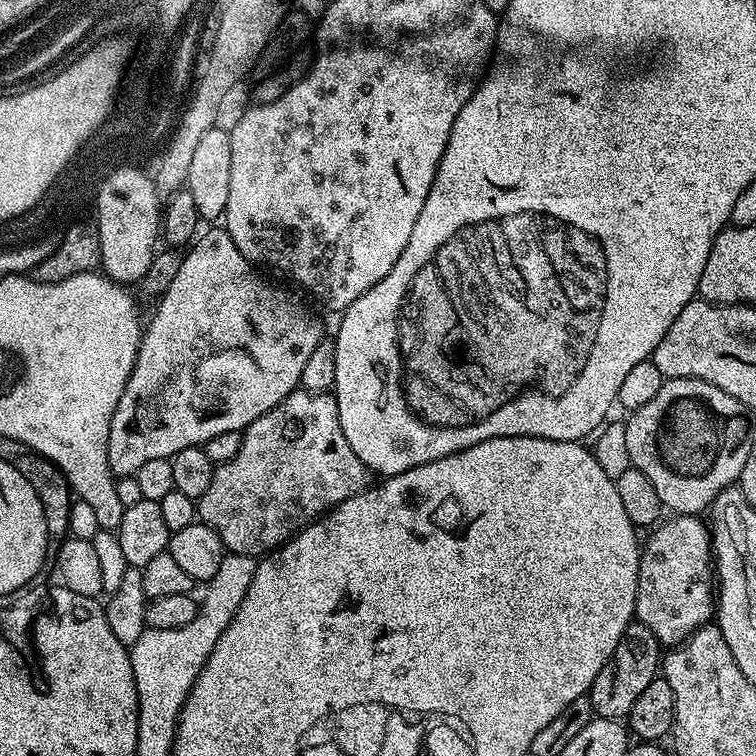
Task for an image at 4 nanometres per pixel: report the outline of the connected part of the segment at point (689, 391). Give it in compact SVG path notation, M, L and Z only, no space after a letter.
M678 378L665 379L661 389L650 402L628 416L628 425L624 428L624 448L628 451L627 463L633 468L642 470L646 478L650 478L654 490L658 490L658 498L669 513L681 516L694 516L711 509L716 495L722 490L733 487L742 474L742 466L746 466L748 453L748 420L746 409L726 390L718 390L705 380Z

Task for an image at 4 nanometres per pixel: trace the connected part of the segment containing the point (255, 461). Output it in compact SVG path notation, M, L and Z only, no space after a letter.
M297 390L243 429L238 454L234 454L230 462L216 465L210 490L206 490L198 501L198 516L215 530L218 538L222 538L229 553L263 558L269 552L275 552L321 514L364 491L369 487L368 479L367 466L358 454L354 454L354 450L350 450L346 434L342 434L335 395Z

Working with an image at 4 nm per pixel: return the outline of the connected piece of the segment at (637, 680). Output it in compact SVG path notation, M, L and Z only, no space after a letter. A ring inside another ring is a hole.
M628 624L622 642L618 642L618 650L610 654L610 662L606 662L602 670L598 670L598 678L594 678L592 683L590 695L593 713L602 720L623 721L630 714L630 706L634 706L634 701L640 697L642 690L646 690L646 686L650 686L650 682L657 679L661 668L660 640L654 638L654 634L650 634L645 624Z

